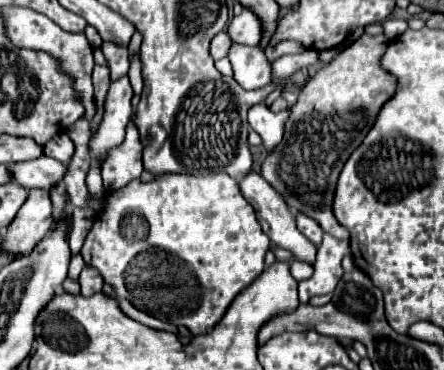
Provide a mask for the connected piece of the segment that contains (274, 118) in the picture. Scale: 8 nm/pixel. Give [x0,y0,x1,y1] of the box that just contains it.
[249,104,289,152]

